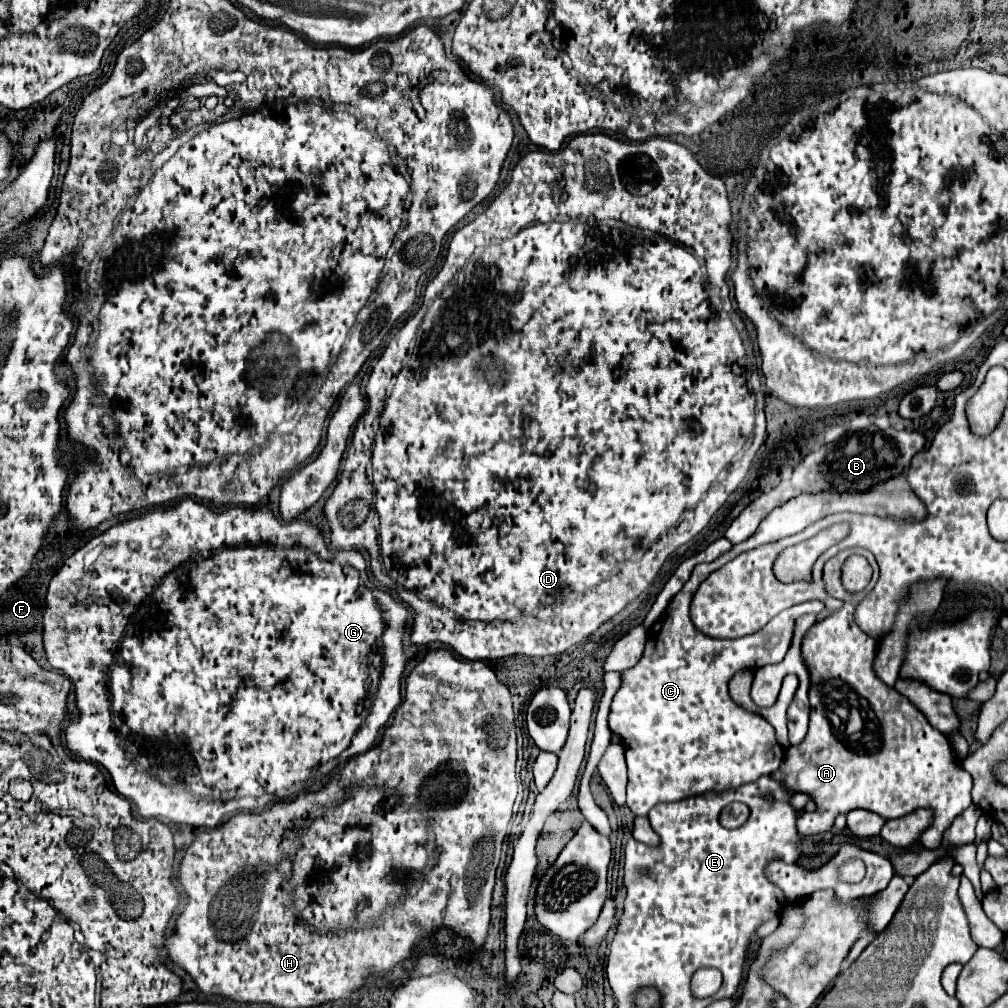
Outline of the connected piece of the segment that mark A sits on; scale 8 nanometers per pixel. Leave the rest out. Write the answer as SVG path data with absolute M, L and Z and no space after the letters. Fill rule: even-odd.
M843 606L841 610L827 616L823 622L813 624L807 636L803 638L803 656L811 672L809 732L799 746L791 746L787 750L783 764L771 776L785 784L789 790L805 792L815 800L817 812L809 814L803 811L797 820L797 829L802 835L815 835L831 830L835 816L847 814L853 808L865 808L891 820L905 816L915 808L929 806L935 812L935 822L933 828L929 828L919 838L919 845L928 850L935 850L942 842L943 830L949 828L949 824L972 804L973 779L953 762L953 752L949 748L947 738L927 722L923 712L905 696L901 696L895 688L879 680L879 676L873 670L877 642L857 626L853 612L855 606ZM837 704L843 708L857 708L863 718L863 730L855 734L845 734L845 722L835 714Z

